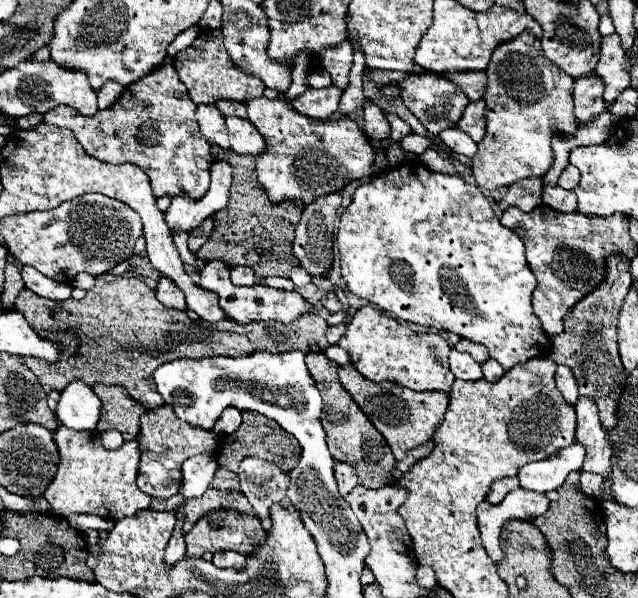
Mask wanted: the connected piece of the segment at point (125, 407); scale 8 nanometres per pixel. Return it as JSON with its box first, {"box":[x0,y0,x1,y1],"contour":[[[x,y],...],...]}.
{"box":[92,384,146,440],"contour":[[[96,384],[92,386],[98,398],[102,400],[102,408],[106,414],[100,416],[98,432],[104,430],[118,430],[122,432],[124,440],[134,440],[138,436],[140,428],[140,416],[146,412],[140,402],[136,402],[124,386],[104,386]]]}

